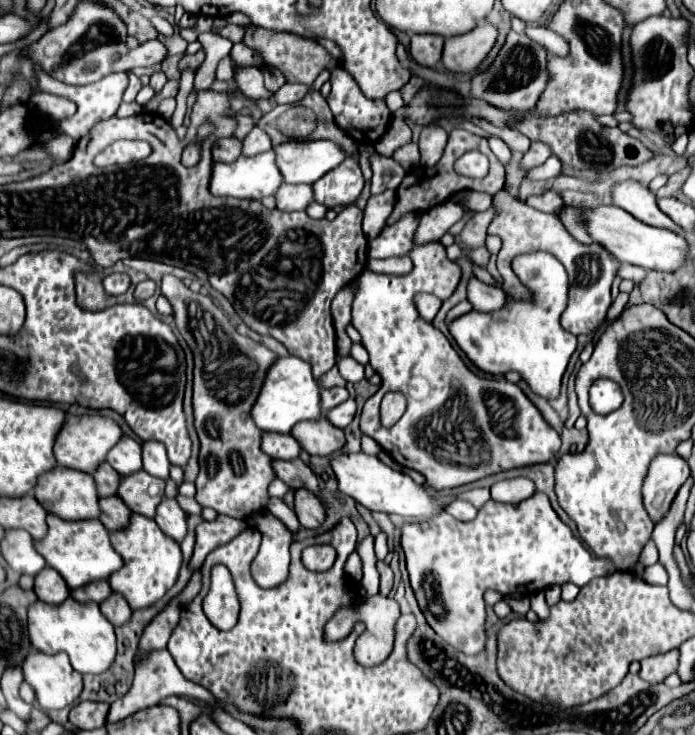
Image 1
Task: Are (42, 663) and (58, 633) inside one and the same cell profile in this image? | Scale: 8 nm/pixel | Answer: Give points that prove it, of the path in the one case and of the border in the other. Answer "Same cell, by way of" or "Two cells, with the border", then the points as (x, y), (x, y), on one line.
Two cells, with the border (33, 648), (45, 652), (45, 654), (66, 652), (71, 666), (82, 675)

